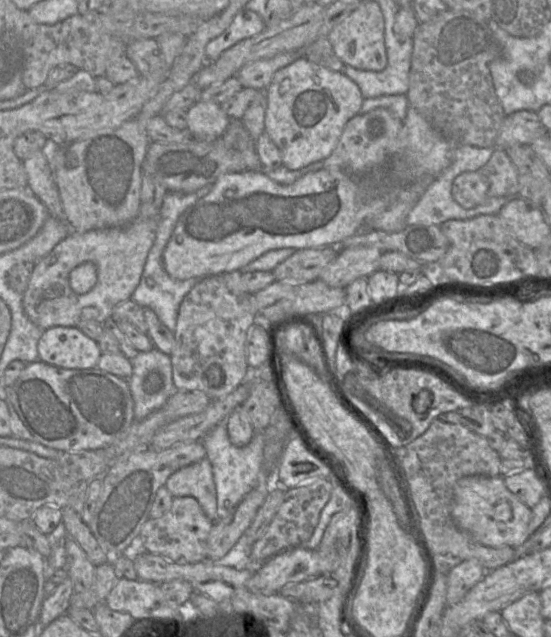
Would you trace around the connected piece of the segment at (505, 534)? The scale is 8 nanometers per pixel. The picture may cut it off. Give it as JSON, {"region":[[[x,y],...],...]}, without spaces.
{"region":[[[501,475],[496,477],[464,476],[453,487],[451,516],[458,528],[482,545],[519,548],[527,540],[531,513],[531,508],[506,487],[504,477]]]}

